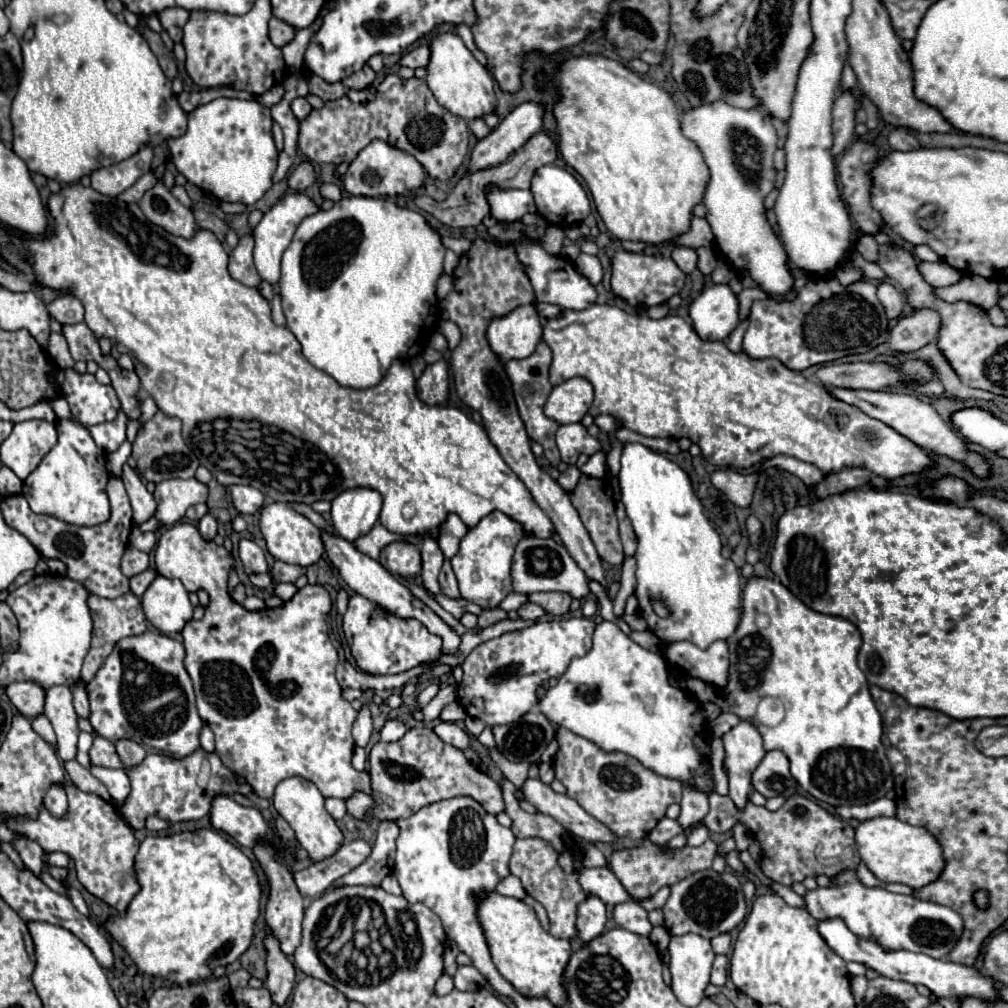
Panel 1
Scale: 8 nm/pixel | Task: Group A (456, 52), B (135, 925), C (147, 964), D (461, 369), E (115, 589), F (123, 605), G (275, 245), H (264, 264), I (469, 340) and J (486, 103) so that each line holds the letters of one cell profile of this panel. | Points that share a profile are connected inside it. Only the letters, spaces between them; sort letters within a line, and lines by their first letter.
A J
B C
D I
E
F
G H

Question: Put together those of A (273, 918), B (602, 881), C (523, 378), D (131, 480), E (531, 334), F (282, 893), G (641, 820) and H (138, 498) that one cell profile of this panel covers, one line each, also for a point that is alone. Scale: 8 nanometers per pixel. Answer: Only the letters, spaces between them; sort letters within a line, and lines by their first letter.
A F
B
C
D H
E
G

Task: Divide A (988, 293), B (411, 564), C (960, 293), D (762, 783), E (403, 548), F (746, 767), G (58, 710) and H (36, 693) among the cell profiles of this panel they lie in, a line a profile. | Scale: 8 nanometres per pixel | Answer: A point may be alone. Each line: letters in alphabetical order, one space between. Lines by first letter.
A C
B E
D
F
G
H

